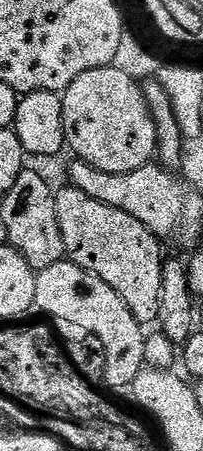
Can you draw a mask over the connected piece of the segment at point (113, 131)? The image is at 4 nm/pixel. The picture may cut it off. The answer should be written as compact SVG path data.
M114 67L97 68L88 70L88 74L80 74L80 78L76 78L76 82L72 82L72 86L68 86L65 92L61 93L64 106L64 134L69 151L74 151L73 155L85 164L96 166L96 170L112 174L124 174L151 163L158 150L157 132L142 87L139 81Z

